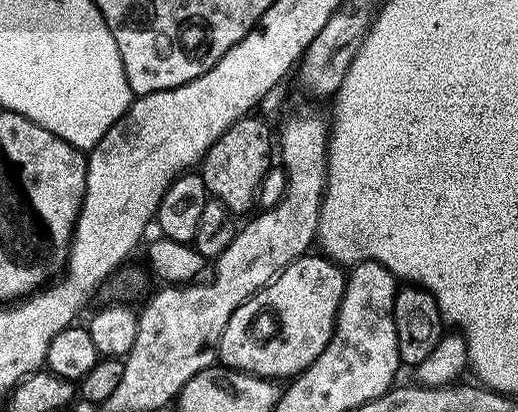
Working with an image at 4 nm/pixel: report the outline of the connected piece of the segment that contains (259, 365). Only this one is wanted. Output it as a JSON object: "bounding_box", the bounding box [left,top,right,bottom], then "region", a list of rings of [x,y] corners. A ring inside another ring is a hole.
{"bounding_box":[219,253,345,381],"region":[[[309,253],[294,260],[262,290],[234,309],[220,338],[219,362],[233,371],[246,371],[273,381],[279,380],[279,375],[299,375],[330,341],[345,282],[345,272],[323,254]]]}

